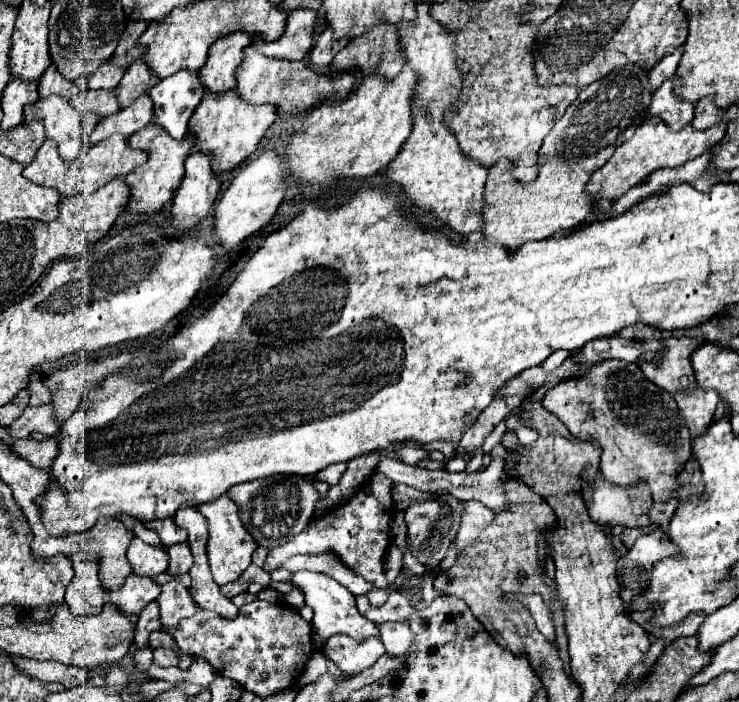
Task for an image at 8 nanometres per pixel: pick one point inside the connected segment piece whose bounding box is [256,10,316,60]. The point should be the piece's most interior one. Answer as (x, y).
(295, 43)

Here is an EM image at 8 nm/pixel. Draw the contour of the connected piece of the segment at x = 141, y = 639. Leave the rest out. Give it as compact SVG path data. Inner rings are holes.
M150 602L142 610L140 620L136 624L136 648L148 646L148 634L154 630L160 630L160 628L162 628L162 624L160 624L160 616L158 616L158 604Z

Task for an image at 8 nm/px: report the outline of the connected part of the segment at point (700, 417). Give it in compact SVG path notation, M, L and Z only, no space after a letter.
M698 388L692 394L676 394L674 398L676 398L678 408L682 410L686 422L688 422L692 438L696 434L702 434L714 418L718 394L714 394L714 390L700 390Z

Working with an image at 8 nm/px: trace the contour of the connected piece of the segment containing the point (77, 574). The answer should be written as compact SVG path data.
M86 552L72 556L74 578L68 584L64 602L76 616L94 616L104 606L104 588L100 586L98 560Z

